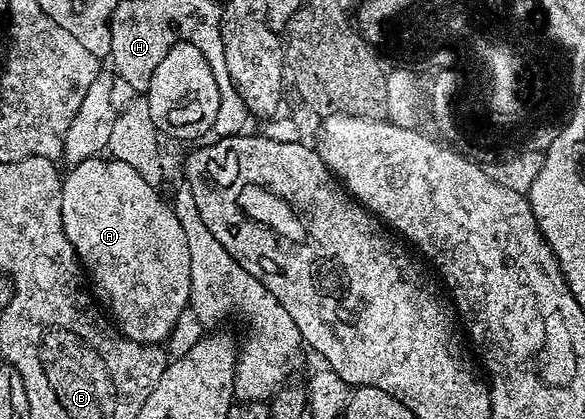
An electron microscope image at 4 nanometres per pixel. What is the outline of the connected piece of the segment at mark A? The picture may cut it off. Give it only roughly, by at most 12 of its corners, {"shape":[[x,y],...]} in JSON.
{"shape":[[96,158],[63,229],[127,339],[190,302],[189,246],[150,179]]}

